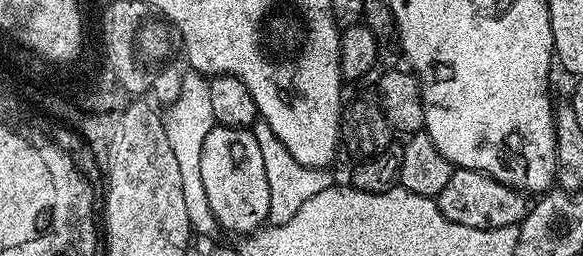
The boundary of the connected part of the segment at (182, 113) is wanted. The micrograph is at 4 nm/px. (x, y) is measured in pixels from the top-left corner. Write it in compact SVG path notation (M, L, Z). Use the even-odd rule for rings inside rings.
M189 69L184 72L178 97L168 104L163 115L163 126L168 136L177 167L180 168L181 187L184 188L185 209L188 212L192 232L196 236L213 237L220 234L220 227L213 209L206 198L201 176L201 152L205 138L215 126L213 102L210 100L210 80L201 73Z

